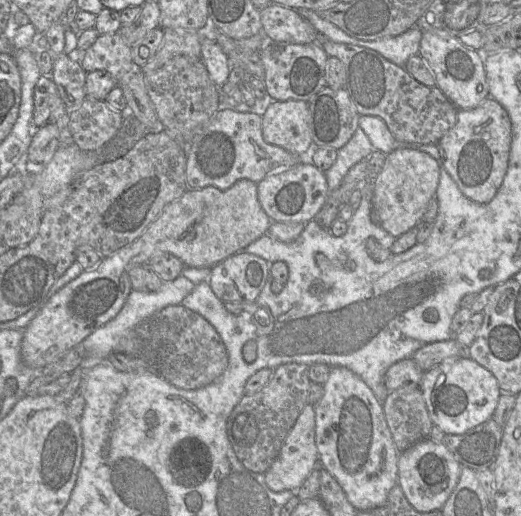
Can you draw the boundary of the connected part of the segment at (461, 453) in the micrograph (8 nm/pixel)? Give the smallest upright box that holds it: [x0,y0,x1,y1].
[443,418,503,471]

